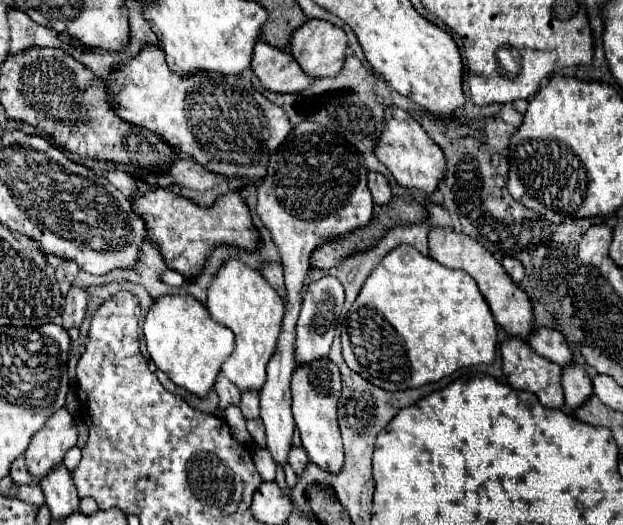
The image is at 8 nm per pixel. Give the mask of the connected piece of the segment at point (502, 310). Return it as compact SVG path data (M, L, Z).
M431 227L427 237L429 237L431 259L439 261L445 267L467 271L479 285L479 291L483 293L497 325L501 325L509 335L527 339L529 333L533 331L533 305L531 305L527 293L511 281L511 277L505 273L501 263L495 261L495 257L487 249L483 249L483 245L479 245L477 239L473 239L465 233L455 233L449 227Z

